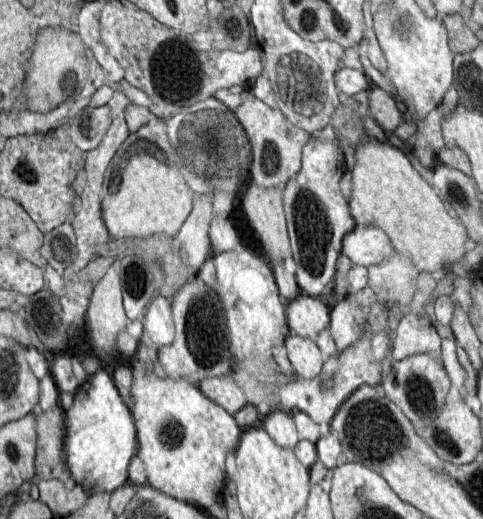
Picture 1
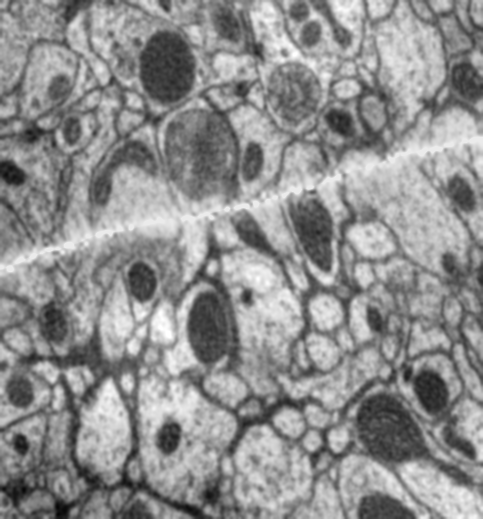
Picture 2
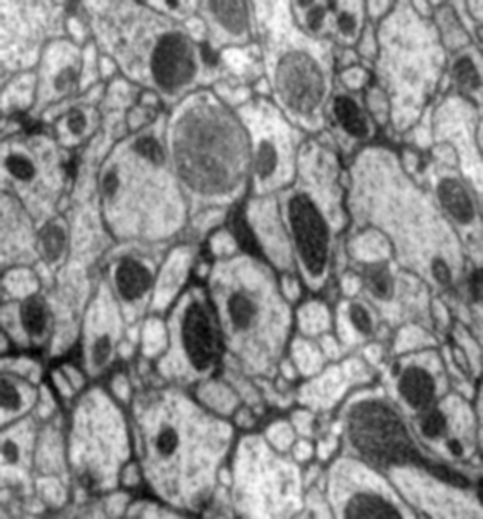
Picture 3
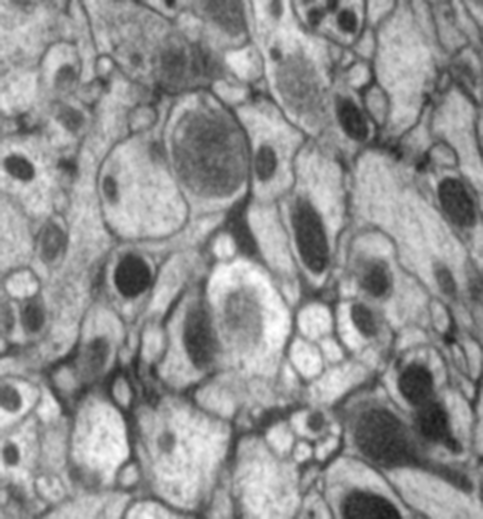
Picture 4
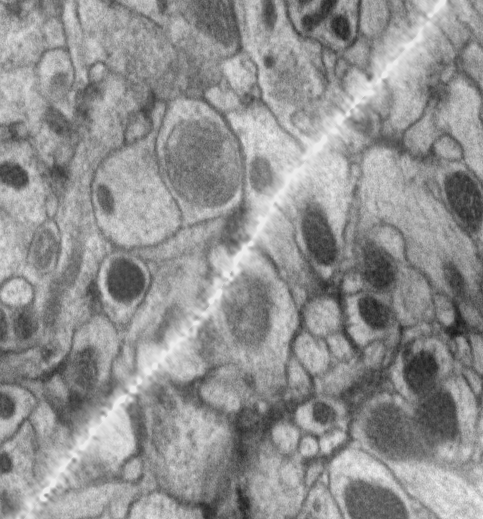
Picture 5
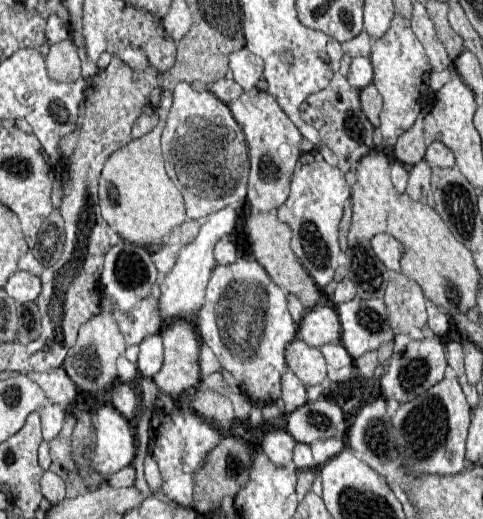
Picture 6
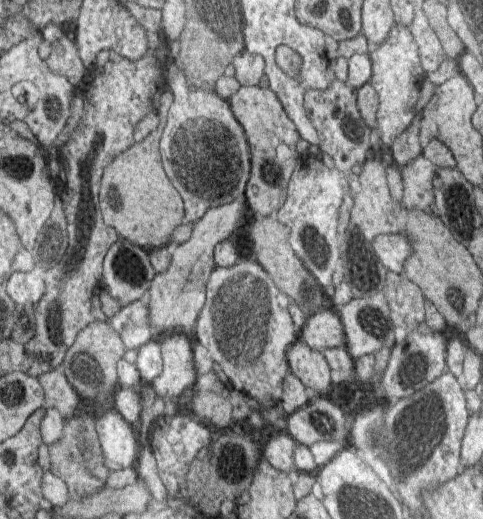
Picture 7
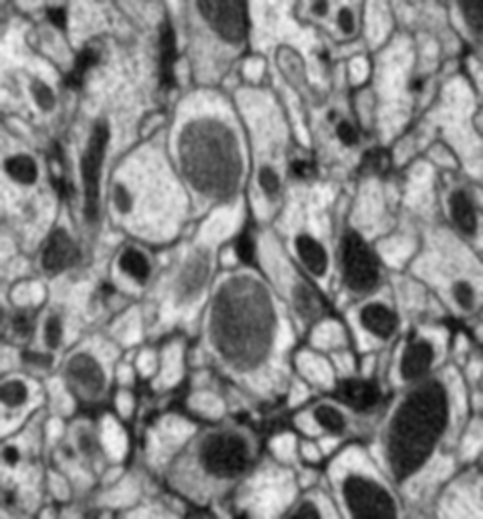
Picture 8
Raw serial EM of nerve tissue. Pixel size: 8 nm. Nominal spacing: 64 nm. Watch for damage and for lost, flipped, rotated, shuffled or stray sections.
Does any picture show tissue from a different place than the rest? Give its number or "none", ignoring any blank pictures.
none

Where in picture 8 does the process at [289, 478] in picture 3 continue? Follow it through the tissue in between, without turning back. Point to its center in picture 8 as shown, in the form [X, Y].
[267, 494]

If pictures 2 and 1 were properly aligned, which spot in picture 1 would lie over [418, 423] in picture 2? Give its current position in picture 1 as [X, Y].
[405, 424]

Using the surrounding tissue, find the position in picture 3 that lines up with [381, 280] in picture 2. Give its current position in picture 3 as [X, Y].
[370, 283]

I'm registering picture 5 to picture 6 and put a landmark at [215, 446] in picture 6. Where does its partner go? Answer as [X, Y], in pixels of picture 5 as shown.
[221, 439]

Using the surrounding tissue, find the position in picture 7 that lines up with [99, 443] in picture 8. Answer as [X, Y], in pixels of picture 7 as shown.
[103, 447]

